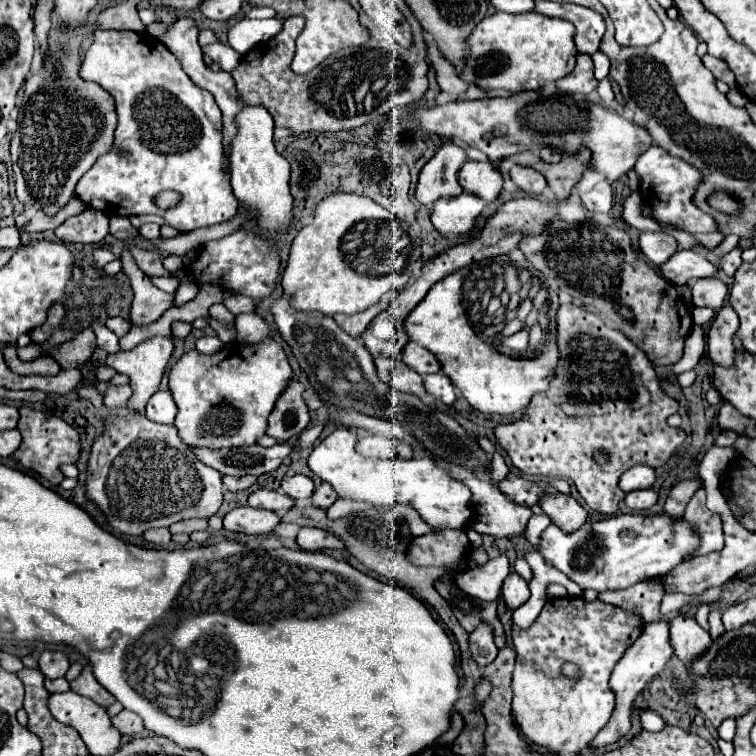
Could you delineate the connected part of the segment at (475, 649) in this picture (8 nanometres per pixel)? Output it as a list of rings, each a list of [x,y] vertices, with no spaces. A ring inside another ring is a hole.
[[[480,624],[468,638],[470,652],[478,668],[486,668],[498,654],[498,648],[494,646],[494,636],[492,636],[492,626]]]

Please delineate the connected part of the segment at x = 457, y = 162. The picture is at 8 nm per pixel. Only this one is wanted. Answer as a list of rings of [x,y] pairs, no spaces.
[[[446,140],[434,158],[422,168],[416,200],[422,204],[432,204],[438,198],[460,196],[464,190],[458,184],[458,170],[466,162],[466,152],[452,140]]]

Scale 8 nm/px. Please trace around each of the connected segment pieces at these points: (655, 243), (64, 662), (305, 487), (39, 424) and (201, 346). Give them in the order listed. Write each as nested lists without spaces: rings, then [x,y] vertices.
[[[640,232],[640,250],[654,264],[664,264],[678,248],[678,242],[664,232]]]
[[[44,650],[38,664],[40,664],[40,672],[46,678],[64,678],[70,668],[68,656],[60,650]]]
[[[296,474],[292,478],[284,478],[280,484],[280,490],[286,492],[290,498],[300,500],[300,498],[310,498],[314,494],[314,482],[308,476]]]
[[[20,406],[20,420],[18,420],[18,430],[22,434],[22,444],[20,448],[12,454],[14,460],[26,468],[32,470],[36,474],[40,474],[44,480],[48,480],[52,486],[58,486],[62,482],[62,472],[58,470],[60,464],[76,464],[78,456],[80,456],[80,440],[78,440],[78,432],[66,424],[62,418],[58,416],[50,416],[46,412],[38,412],[32,410],[28,406]]]
[[[200,336],[200,338],[196,340],[196,350],[202,352],[202,354],[214,354],[214,352],[218,352],[222,346],[224,346],[224,344],[222,344],[216,336]]]

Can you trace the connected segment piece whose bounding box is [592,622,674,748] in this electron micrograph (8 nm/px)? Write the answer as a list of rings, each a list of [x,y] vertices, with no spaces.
[[[652,622],[644,626],[644,632],[640,634],[640,638],[628,648],[628,652],[618,660],[612,678],[610,678],[610,688],[616,696],[616,708],[612,712],[612,718],[608,720],[608,724],[598,732],[598,736],[592,740],[594,748],[600,746],[608,746],[612,742],[616,742],[620,736],[624,736],[630,730],[630,710],[632,710],[632,702],[636,698],[636,694],[644,692],[644,686],[666,666],[666,662],[672,658],[672,646],[668,642],[668,622]]]

